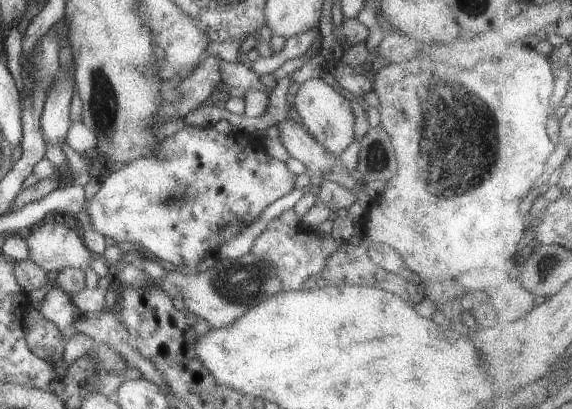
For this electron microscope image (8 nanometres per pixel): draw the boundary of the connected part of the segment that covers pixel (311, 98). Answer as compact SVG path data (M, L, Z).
M311 78L300 84L294 99L294 107L302 121L301 124L318 143L322 143L336 156L339 156L354 139L356 117L350 103L351 101L342 97L334 87L319 78Z

